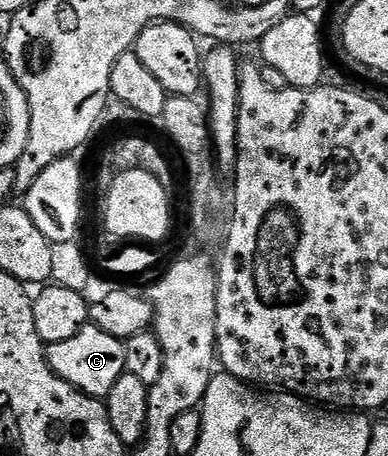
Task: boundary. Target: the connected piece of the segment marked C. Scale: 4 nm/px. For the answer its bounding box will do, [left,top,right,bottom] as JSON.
[48,324,128,399]

